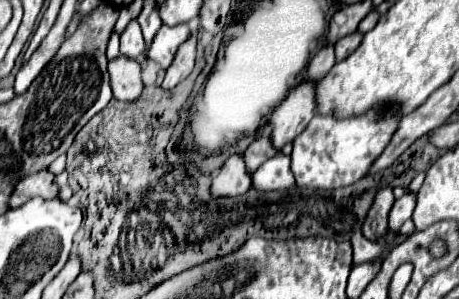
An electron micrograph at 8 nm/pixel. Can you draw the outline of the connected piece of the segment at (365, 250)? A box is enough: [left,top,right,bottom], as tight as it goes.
[352,231,384,267]

